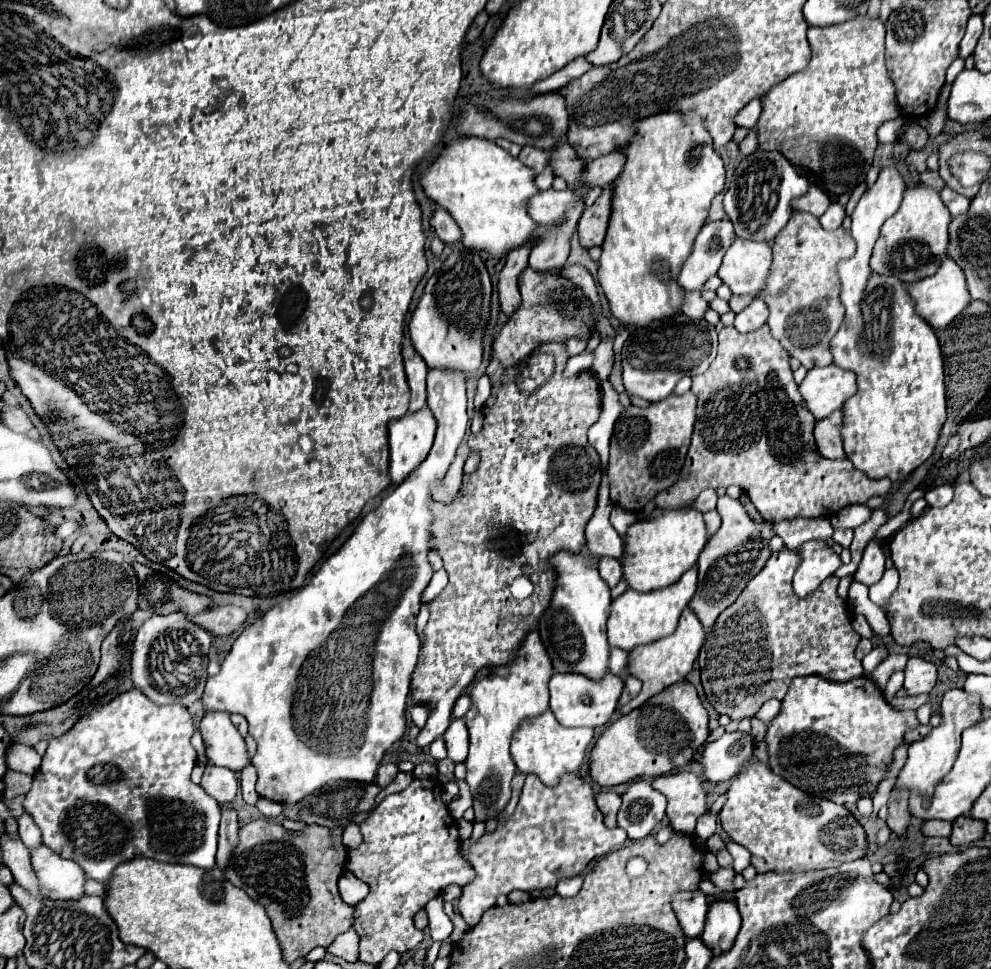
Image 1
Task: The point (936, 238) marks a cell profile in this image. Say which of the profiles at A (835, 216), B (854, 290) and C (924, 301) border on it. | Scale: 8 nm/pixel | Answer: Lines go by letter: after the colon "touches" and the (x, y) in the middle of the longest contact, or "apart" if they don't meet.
A: apart
B: touches (878, 238)
C: touches (929, 275)

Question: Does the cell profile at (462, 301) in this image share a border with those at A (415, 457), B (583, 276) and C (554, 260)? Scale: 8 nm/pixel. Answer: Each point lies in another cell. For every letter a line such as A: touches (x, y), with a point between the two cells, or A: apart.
A: apart
B: apart
C: apart

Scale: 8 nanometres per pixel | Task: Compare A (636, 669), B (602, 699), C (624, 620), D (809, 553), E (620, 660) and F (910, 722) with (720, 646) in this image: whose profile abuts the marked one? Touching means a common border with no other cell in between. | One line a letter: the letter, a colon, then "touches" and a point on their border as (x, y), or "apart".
A: touches (702, 645)
B: apart
C: apart
D: touches (793, 577)
E: apart
F: touches (819, 676)

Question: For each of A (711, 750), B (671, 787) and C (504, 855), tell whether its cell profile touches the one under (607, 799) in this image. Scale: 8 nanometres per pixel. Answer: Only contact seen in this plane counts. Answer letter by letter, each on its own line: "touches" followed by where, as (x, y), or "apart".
A: apart
B: apart
C: touches (602, 814)

